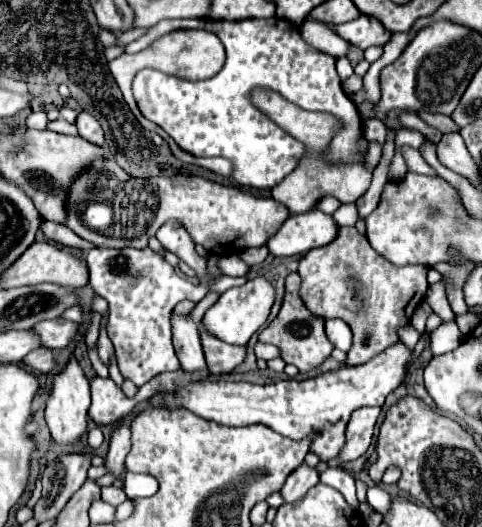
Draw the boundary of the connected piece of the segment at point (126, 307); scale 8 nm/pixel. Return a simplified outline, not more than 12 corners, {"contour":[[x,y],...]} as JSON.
{"contour":[[93,247],[89,285],[109,303],[121,375],[179,369],[169,315],[199,303],[149,247]]}

